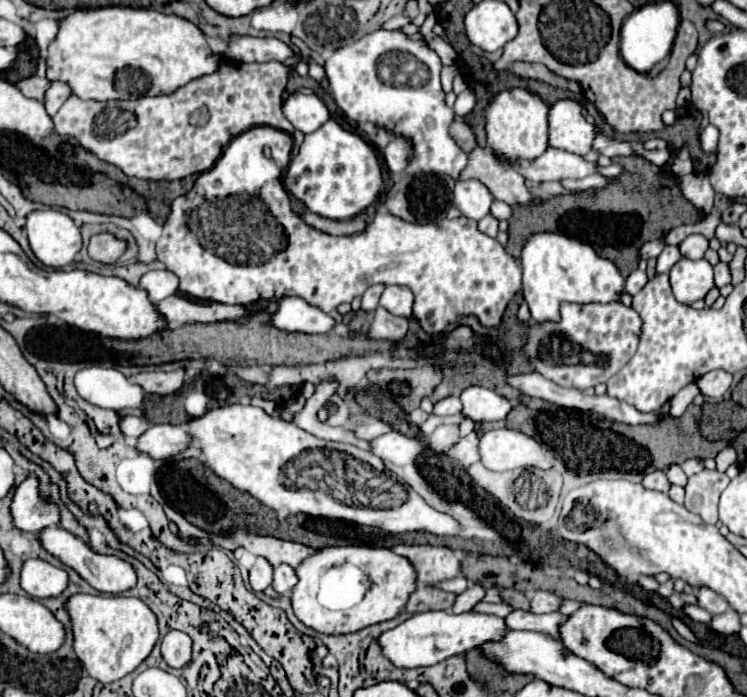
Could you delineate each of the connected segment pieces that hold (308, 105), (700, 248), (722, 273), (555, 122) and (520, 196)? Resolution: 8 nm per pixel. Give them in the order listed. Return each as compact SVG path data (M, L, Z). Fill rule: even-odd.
M302 92L290 94L282 104L282 112L288 118L288 122L302 134L318 130L330 118L328 108L316 94L302 94Z
M690 234L686 240L682 240L678 244L678 250L684 258L700 260L704 256L704 252L708 250L708 240L702 234Z
M720 262L714 266L714 282L718 288L722 288L724 284L730 282L730 270L728 270L726 262Z
M562 98L556 100L548 110L548 144L552 148L586 154L592 148L594 130L582 116L584 100Z
M478 146L468 152L468 164L466 164L466 170L462 170L460 178L480 180L496 200L502 200L510 206L542 200L526 188L524 178L516 170L502 166L488 148Z

